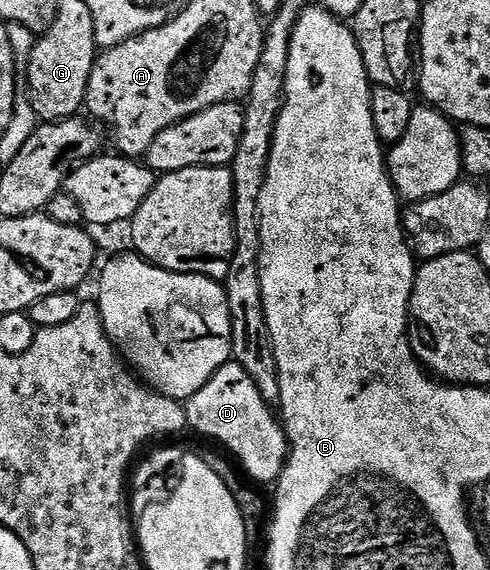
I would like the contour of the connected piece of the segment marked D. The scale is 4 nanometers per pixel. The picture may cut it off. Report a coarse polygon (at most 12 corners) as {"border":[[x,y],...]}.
{"border":[[230,360],[187,399],[190,431],[273,484],[289,439],[255,380]]}

